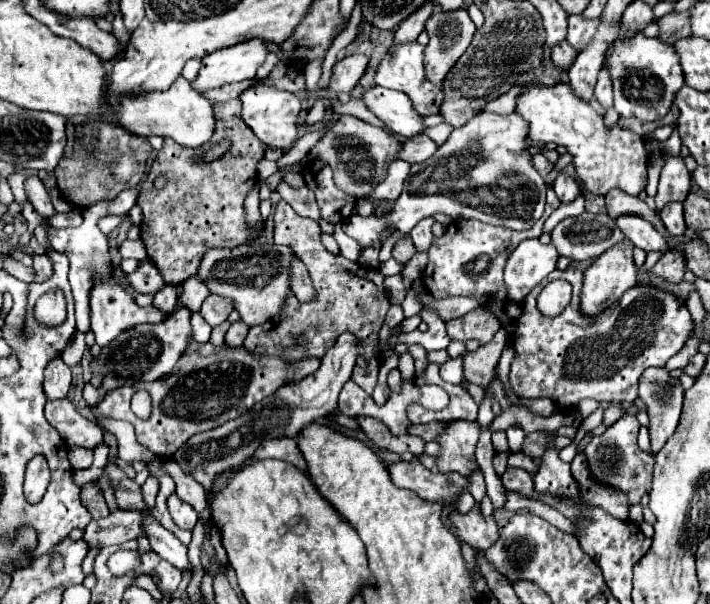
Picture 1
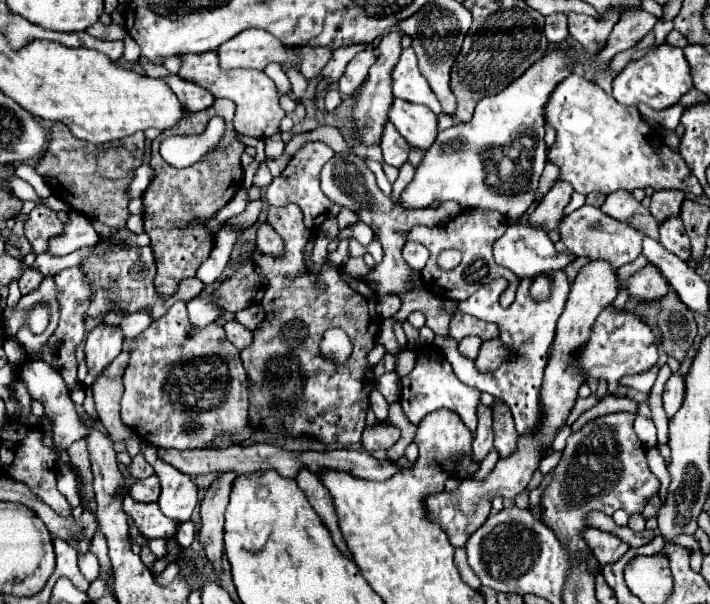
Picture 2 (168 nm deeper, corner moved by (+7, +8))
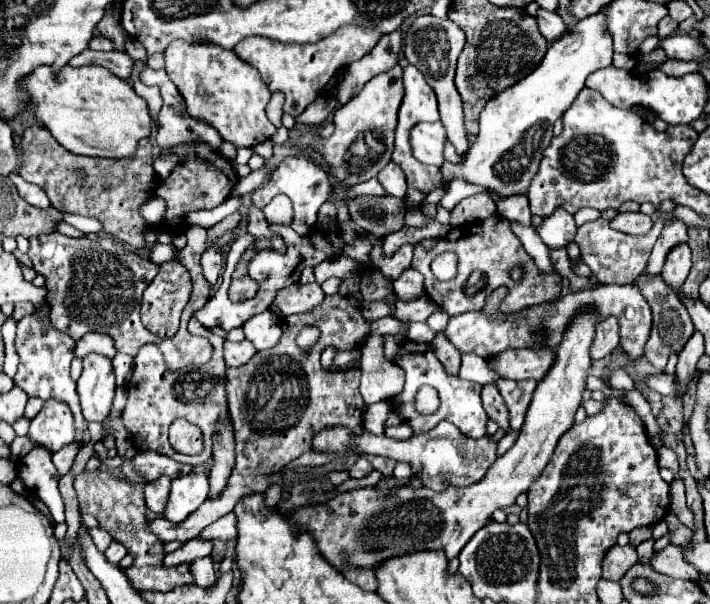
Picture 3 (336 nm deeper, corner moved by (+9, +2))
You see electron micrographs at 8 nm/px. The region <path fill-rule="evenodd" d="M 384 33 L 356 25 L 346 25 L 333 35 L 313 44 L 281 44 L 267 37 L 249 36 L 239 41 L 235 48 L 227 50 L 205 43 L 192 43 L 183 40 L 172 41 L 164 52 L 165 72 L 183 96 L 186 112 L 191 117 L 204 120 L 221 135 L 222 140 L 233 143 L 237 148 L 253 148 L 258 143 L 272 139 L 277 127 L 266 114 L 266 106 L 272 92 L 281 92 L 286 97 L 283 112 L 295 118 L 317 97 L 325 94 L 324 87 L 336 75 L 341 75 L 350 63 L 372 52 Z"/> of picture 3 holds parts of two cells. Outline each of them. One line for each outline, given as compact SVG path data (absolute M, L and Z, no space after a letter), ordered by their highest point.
M346 25L333 35L313 44L281 44L267 37L249 36L232 49L238 59L252 65L269 87L270 92L281 92L286 97L283 112L295 118L317 97L325 94L324 87L336 75L341 75L350 63L372 52L384 33L356 25Z
M172 41L164 52L165 72L183 96L186 112L204 120L221 135L222 140L237 148L253 148L272 139L277 127L266 114L272 92L257 69L238 59L233 50L205 43Z

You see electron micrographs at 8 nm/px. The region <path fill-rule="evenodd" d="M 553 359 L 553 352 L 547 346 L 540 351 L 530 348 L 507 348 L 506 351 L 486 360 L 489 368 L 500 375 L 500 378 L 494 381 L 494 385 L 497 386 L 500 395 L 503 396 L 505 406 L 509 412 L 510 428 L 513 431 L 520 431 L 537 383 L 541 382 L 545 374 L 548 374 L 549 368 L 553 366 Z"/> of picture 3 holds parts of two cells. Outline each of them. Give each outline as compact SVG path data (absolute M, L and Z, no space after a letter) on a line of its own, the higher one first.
M547 346L540 351L530 348L507 348L486 362L500 378L517 381L533 379L541 382L553 366L553 359L553 352Z
M499 378L494 381L498 392L503 396L509 412L509 424L513 431L520 431L525 420L538 381L533 379L517 381Z

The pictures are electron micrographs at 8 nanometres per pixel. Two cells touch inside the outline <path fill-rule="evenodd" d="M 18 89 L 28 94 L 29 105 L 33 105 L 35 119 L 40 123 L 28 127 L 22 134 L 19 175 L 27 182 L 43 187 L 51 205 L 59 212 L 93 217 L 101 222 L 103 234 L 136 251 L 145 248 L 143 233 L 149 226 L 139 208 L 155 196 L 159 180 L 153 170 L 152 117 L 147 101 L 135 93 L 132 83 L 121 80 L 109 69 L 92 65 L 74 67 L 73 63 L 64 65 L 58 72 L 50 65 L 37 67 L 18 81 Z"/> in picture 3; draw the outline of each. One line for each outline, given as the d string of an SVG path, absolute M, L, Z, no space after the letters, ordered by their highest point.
M50 65L33 69L18 81L28 94L35 119L75 155L123 159L134 157L140 139L150 138L152 117L147 101L135 93L132 83L101 66L64 65L54 72Z
M42 124L28 127L22 135L21 161L17 171L25 181L45 189L45 193L47 193L54 209L59 212L76 213L99 220L103 234L116 238L116 240L123 242L124 245L136 251L147 246L143 233L149 226L141 216L139 208L149 198L155 196L159 180L158 175L153 170L155 155L154 153L151 155L151 146L154 147L154 144L150 138L140 139L134 157L114 159L70 153Z

